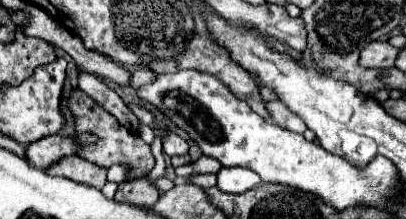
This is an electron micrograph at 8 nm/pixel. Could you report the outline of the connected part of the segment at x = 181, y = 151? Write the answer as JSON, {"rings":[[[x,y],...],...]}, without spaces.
{"rings":[[[169,133],[169,135],[163,139],[163,151],[165,151],[165,155],[169,155],[169,157],[175,157],[175,155],[187,155],[189,145],[187,145],[185,139],[177,137],[175,133]]]}

